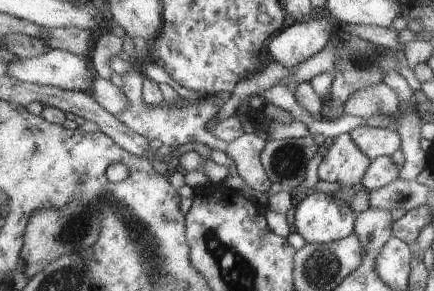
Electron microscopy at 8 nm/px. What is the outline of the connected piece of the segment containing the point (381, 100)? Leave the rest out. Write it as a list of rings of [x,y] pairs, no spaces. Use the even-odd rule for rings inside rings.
[[[385,82],[359,90],[342,107],[345,114],[360,118],[368,118],[373,115],[390,116],[388,129],[397,129],[399,120],[401,120],[401,98]]]

